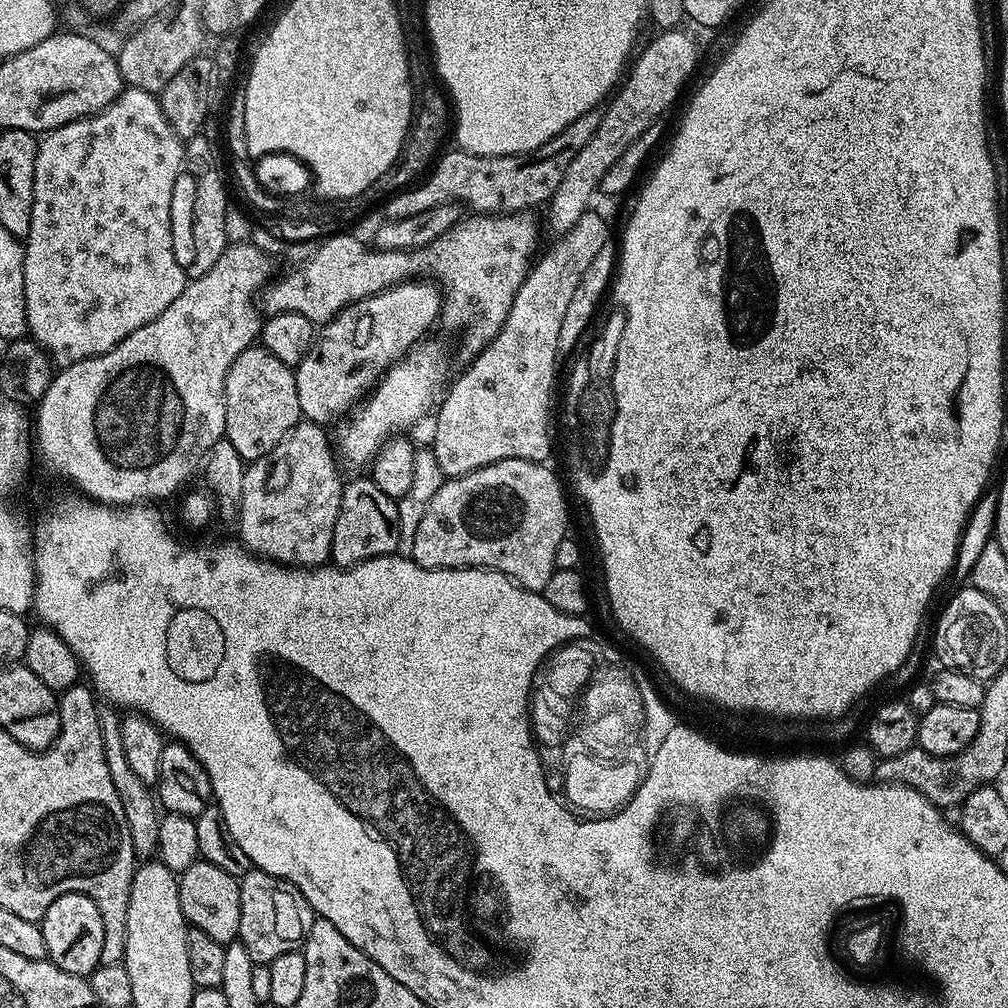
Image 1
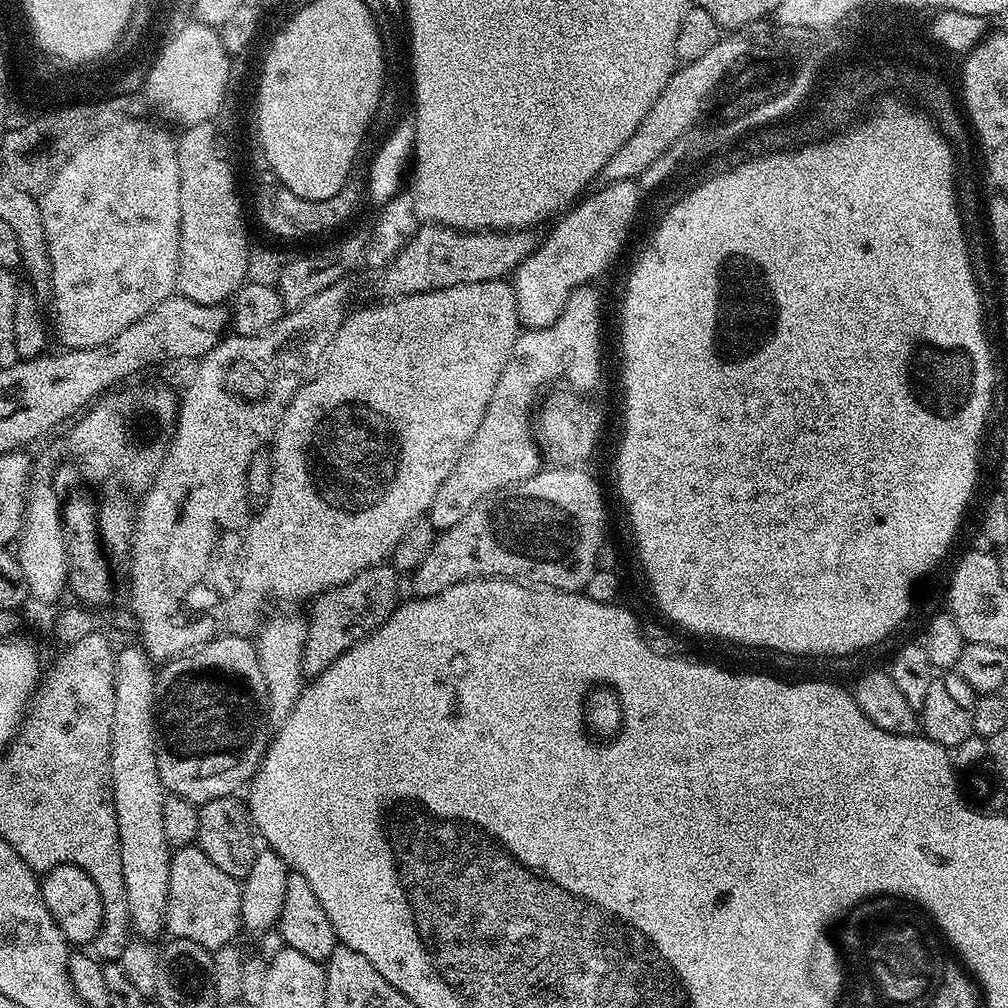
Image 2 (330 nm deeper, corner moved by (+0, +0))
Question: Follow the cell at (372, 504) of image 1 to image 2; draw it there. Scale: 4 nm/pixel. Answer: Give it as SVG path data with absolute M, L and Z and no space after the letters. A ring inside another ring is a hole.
M391 563L376 564L358 573L350 582L339 584L328 592L322 593L311 601L312 613L307 613L308 633L304 647L304 675L315 678L326 671L346 650L350 650L358 641L364 640L375 628L381 628L392 617L398 607L398 573Z

